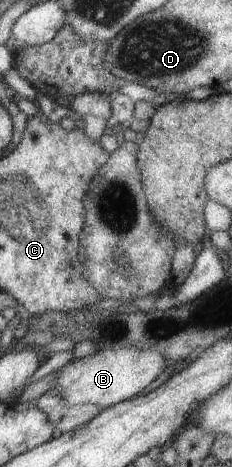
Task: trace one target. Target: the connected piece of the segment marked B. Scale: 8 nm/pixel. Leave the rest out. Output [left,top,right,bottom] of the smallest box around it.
[54,348,164,408]

